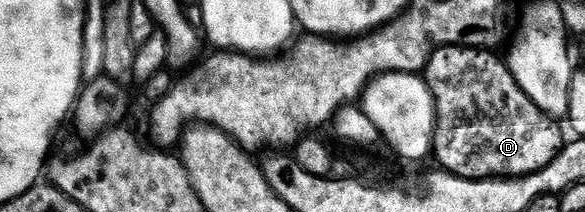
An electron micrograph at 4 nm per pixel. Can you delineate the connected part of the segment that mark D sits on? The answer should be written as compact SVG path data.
M439 48L431 56L425 69L425 79L434 92L440 109L445 106L445 96L461 96L471 92L471 96L485 98L485 110L475 110L473 128L459 128L452 123L449 128L451 141L443 156L442 167L466 180L489 180L492 178L514 178L539 172L558 158L565 147L563 132L556 121L534 104L525 94L511 72L508 61L502 60L494 51L471 48L471 70L467 70L467 48Z

